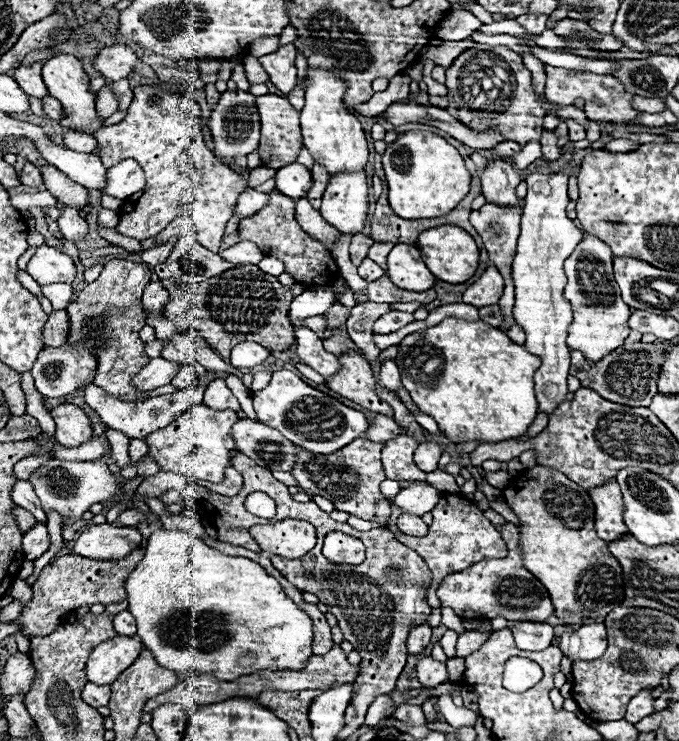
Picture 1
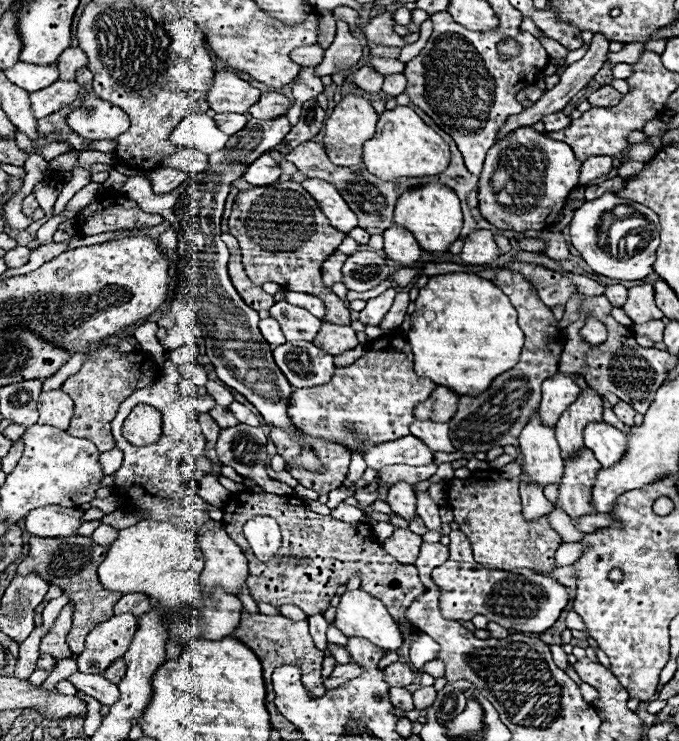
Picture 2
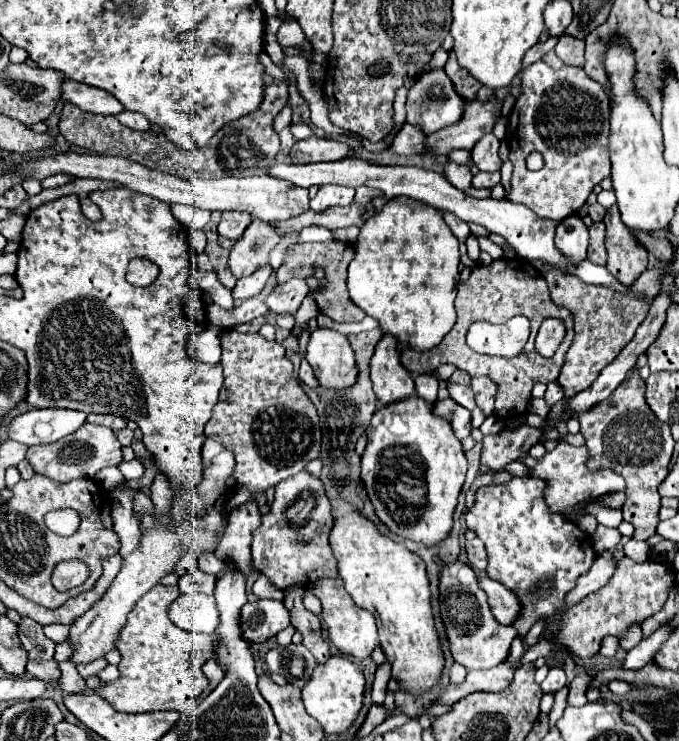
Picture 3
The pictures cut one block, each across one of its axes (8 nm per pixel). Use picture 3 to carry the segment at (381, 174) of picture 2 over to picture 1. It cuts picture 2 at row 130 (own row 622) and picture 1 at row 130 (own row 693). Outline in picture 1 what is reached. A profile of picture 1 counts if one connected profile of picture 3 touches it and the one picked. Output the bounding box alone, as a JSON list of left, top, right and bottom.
[382,130,470,218]

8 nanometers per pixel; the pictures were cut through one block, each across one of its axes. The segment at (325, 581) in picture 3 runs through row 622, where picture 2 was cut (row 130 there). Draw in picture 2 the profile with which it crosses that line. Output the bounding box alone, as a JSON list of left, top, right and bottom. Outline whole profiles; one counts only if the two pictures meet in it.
[324,94,378,166]

